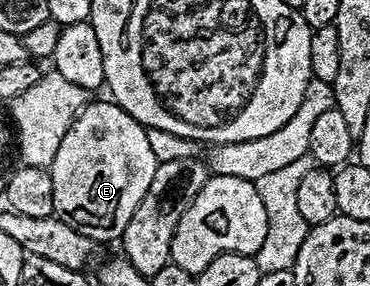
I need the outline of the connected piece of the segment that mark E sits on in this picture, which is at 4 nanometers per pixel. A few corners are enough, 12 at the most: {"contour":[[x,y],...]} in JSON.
{"contour":[[87,101],[48,169],[54,214],[121,239],[159,160],[117,102]]}

